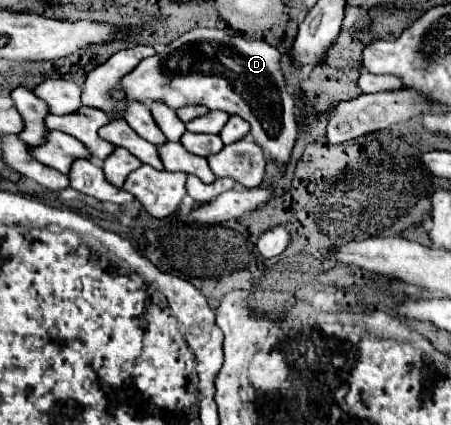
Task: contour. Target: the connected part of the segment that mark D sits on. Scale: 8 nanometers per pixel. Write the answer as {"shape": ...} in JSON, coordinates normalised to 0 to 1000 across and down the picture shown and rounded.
{"shape":[[[432,66],[432,71],[424,71],[424,75],[406,80],[406,85],[397,85],[388,99],[379,99],[361,127],[344,127],[344,132],[335,132],[335,136],[313,141],[308,155],[304,155],[295,169],[286,169],[286,174],[273,184],[268,198],[273,198],[273,212],[282,216],[282,235],[308,235],[308,240],[322,240],[322,235],[361,235],[361,240],[366,240],[375,254],[384,254],[384,259],[392,259],[392,254],[401,254],[401,249],[415,249],[415,245],[450,245],[450,249],[459,249],[463,259],[494,259],[494,264],[503,264],[508,273],[517,273],[517,268],[521,268],[521,273],[534,273],[539,282],[548,282],[548,287],[557,292],[557,315],[565,320],[565,329],[574,334],[574,344],[588,353],[588,362],[592,362],[596,372],[614,376],[619,386],[632,386],[632,381],[641,376],[641,367],[645,367],[645,353],[650,353],[650,339],[654,339],[654,325],[659,325],[659,282],[654,282],[654,235],[650,235],[650,226],[636,216],[632,184],[627,184],[627,169],[623,169],[619,146],[623,146],[623,127],[619,127],[605,108],[596,108],[592,99],[579,99],[579,94],[543,94],[543,89],[534,89],[534,85],[508,85],[499,71],[481,71],[481,66]]]}

